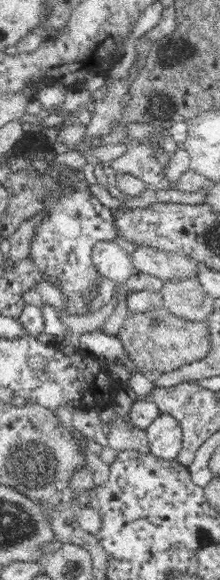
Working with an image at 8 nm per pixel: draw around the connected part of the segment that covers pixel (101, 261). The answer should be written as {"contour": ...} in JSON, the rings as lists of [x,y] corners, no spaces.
{"contour":[[[116,240],[98,241],[91,250],[91,259],[101,278],[110,278],[115,283],[126,282],[138,272],[131,255]]]}

